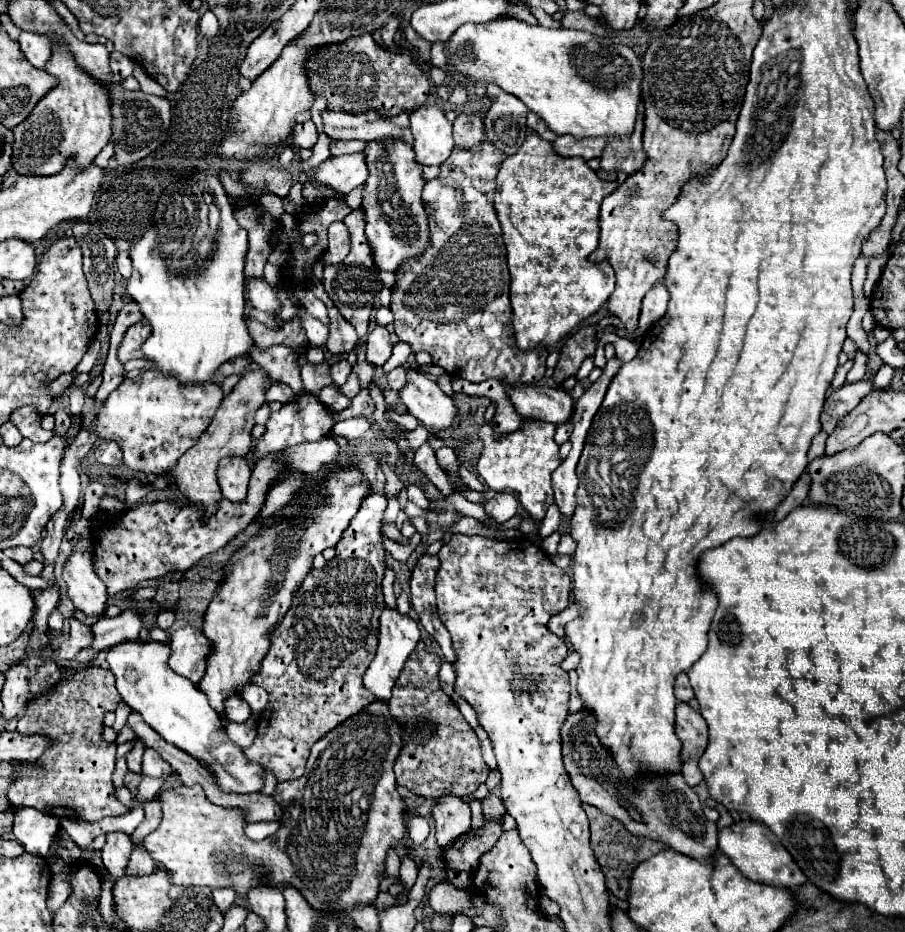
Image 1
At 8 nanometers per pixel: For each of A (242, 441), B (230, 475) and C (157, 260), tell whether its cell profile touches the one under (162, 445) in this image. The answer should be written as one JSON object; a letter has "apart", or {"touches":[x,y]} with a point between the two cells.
{"A":{"touches":[198,437]},"B":"apart","C":{"touches":[178,380]}}

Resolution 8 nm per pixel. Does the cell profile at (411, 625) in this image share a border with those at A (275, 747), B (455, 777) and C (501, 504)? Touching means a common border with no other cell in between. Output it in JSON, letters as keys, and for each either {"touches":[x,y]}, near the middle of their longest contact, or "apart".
{"A":{"touches":[373,658]},"B":{"touches":[399,674]},"C":"apart"}

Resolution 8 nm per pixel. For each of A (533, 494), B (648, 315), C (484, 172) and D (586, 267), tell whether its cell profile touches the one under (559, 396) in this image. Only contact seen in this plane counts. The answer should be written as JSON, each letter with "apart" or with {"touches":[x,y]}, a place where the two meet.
{"A":{"touches":[544,421]},"B":"apart","C":{"touches":[522,383]},"D":"apart"}

